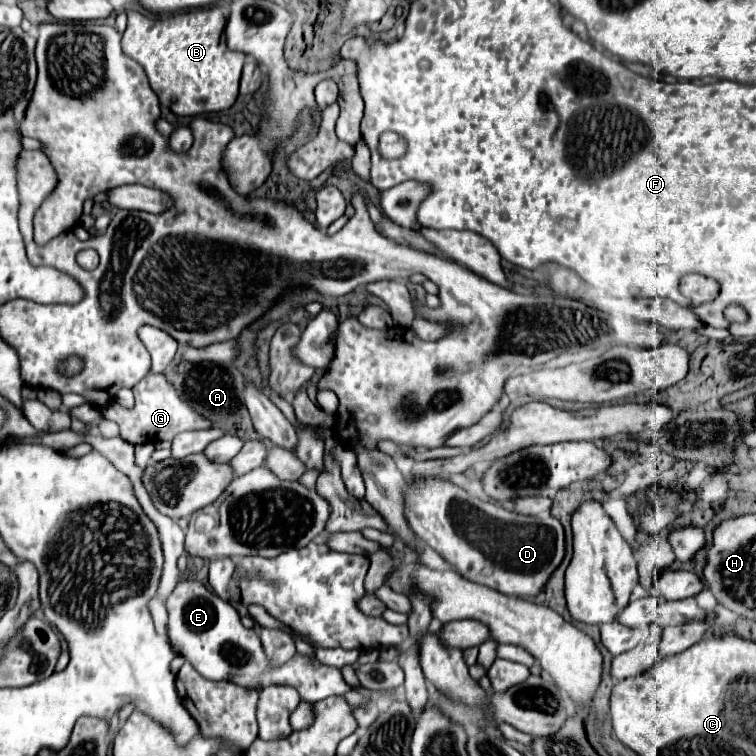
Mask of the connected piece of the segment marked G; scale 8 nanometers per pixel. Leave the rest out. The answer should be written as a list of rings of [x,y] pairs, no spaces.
[[[148,374],[132,388],[132,392],[136,398],[136,406],[132,410],[126,410],[116,402],[102,408],[104,418],[116,422],[120,426],[120,438],[130,444],[154,444],[158,440],[172,440],[180,432],[202,430],[210,426],[210,422],[204,416],[196,414],[192,406],[174,390],[174,386],[162,374]]]

